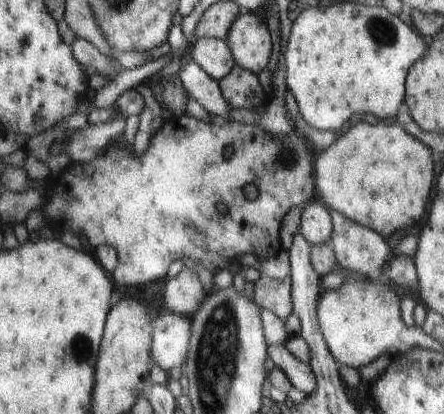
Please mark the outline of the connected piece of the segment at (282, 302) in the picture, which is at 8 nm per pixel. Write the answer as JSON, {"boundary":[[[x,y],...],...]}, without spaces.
{"boundary":[[[290,276],[284,280],[260,278],[255,284],[255,301],[262,309],[270,309],[282,320],[288,320],[295,313],[293,280]]]}

